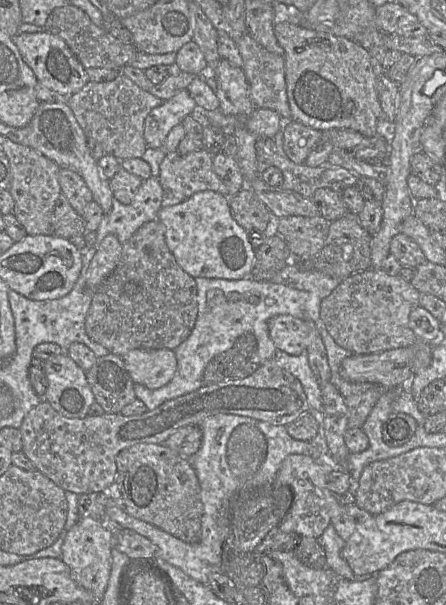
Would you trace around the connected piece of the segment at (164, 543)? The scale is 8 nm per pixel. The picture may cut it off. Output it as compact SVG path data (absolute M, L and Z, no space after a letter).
M216 414L204 419L199 427L202 431L202 444L199 450L189 458L199 481L201 488L200 497L203 504L201 521L201 538L196 544L188 544L169 533L139 519L130 516L118 501L118 495L110 490L110 496L105 503L106 524L116 528L126 528L148 538L156 545L156 558L181 569L192 579L208 585L211 573L226 573L224 542L230 533L231 515L230 508L234 495L240 492L238 498L242 498L249 491L256 490L261 485L274 482L277 472L284 459L291 454L312 455L312 446L309 441L301 441L292 438L283 425L272 425L253 418L233 414Z

